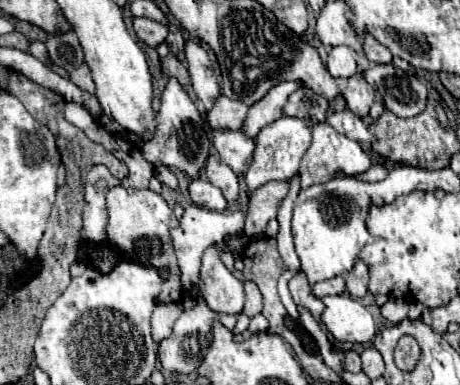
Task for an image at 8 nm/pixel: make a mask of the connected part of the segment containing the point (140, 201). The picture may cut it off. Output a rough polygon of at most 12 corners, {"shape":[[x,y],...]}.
{"shape":[[151,189],[107,193],[107,237],[135,263],[167,269],[155,303],[179,303],[173,209]]}

